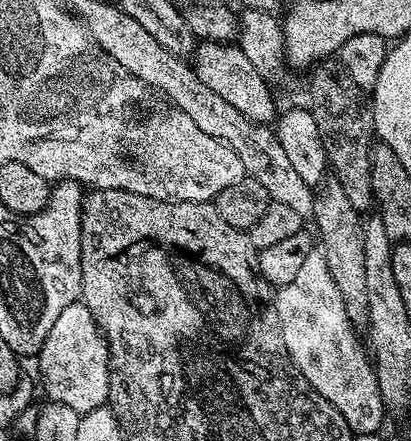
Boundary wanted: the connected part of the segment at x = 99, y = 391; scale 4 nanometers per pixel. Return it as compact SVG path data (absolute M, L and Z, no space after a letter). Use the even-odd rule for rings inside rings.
M84 303L67 306L67 310L55 318L55 326L51 326L51 334L47 334L41 347L40 360L41 380L49 395L46 397L52 403L69 406L78 414L84 414L102 407L108 401L109 348Z

